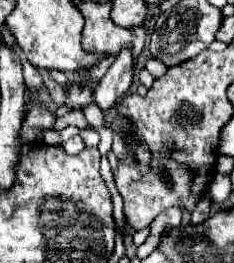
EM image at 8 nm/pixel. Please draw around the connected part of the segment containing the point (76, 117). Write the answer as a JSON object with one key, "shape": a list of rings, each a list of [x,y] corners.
{"shape":[[[68,110],[64,116],[56,118],[52,130],[58,130],[58,132],[60,132],[60,130],[64,130],[64,128],[70,126],[70,124],[74,124],[74,126],[78,126],[78,128],[86,128],[86,126],[88,126],[82,110]]]}

